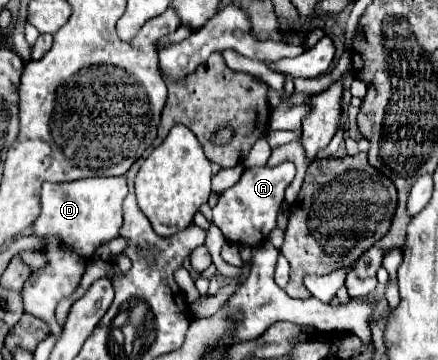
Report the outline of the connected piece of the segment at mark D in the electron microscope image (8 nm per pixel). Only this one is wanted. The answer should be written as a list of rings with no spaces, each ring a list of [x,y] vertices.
[[[126,175],[120,177],[92,177],[70,183],[44,183],[42,185],[42,211],[34,221],[32,231],[42,241],[46,265],[32,269],[22,289],[24,311],[42,319],[50,327],[50,335],[60,337],[64,325],[56,321],[56,305],[68,299],[82,281],[88,261],[96,255],[98,247],[110,243],[122,229],[122,201],[128,195]]]

